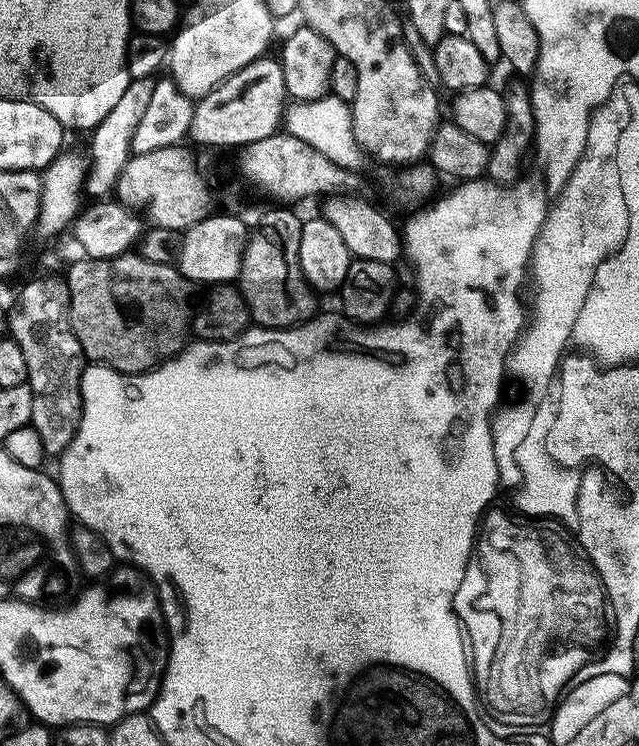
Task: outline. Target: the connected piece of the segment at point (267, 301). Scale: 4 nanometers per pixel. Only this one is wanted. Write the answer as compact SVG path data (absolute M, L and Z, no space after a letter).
M255 231L251 233L248 247L244 253L244 262L240 267L238 287L240 293L244 296L244 301L248 307L248 315L253 325L261 328L286 328L286 314L292 312L292 300L294 300L292 294L290 294L290 282L294 282L298 276L303 276L300 282L302 282L302 286L306 286L306 296L300 298L300 310L304 310L304 312L308 312L312 316L317 315L318 306L316 305L316 300L318 299L318 293L316 289L310 287L308 279L302 272L296 270L298 265L300 265L300 262L294 262L294 266L292 266L292 260L286 260L286 248L284 248L282 240L274 238L272 242L266 242L262 234L257 234Z

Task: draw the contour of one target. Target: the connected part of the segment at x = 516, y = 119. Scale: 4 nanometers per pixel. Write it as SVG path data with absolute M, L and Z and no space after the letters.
M503 58L498 63L491 65L487 87L492 88L502 98L508 117L504 132L496 139L495 144L491 145L488 153L486 176L493 184L511 186L521 179L520 167L524 164L524 155L530 152L534 144L536 119L532 109L532 93L525 77L516 72L514 66L510 66L510 62Z

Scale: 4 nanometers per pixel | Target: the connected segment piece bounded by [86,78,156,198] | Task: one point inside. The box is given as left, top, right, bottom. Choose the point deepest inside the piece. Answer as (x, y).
(111, 139)

